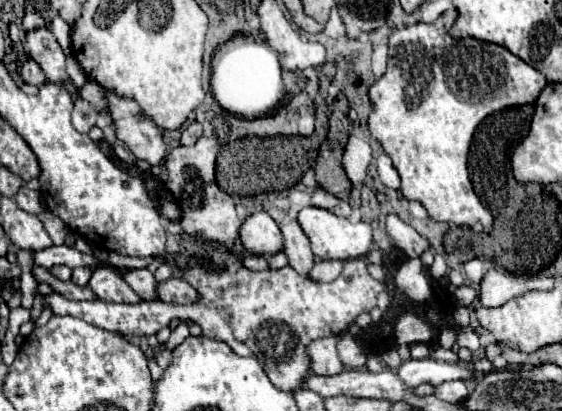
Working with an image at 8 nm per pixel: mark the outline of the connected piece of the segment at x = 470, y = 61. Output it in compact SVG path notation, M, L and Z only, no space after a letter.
M442 18L430 24L418 22L402 30L394 30L390 36L388 70L372 84L368 94L372 102L368 130L392 158L394 168L402 178L400 190L408 200L418 200L438 222L456 226L482 224L484 230L488 230L492 228L492 214L474 194L466 166L474 130L490 114L490 110L496 112L508 106L532 104L544 86L546 78L506 48L476 38L454 40Z

